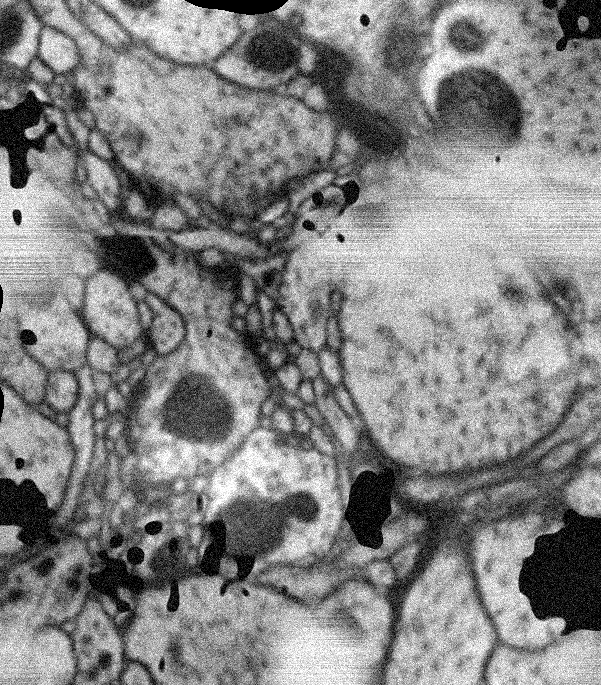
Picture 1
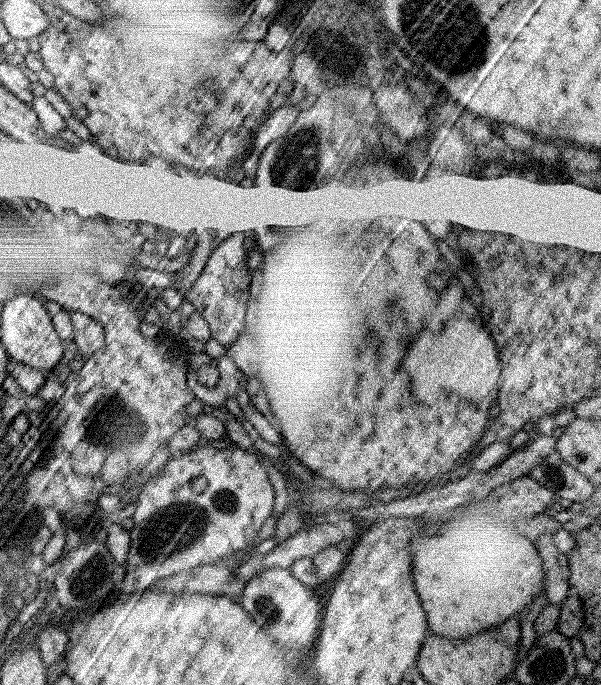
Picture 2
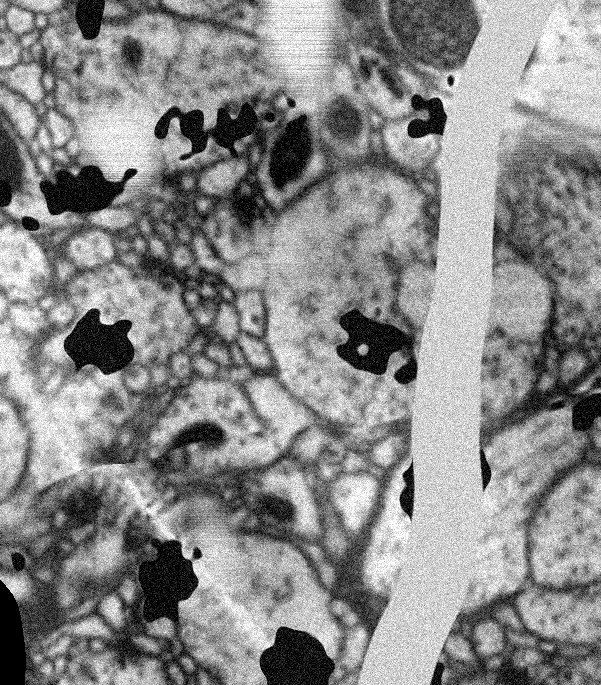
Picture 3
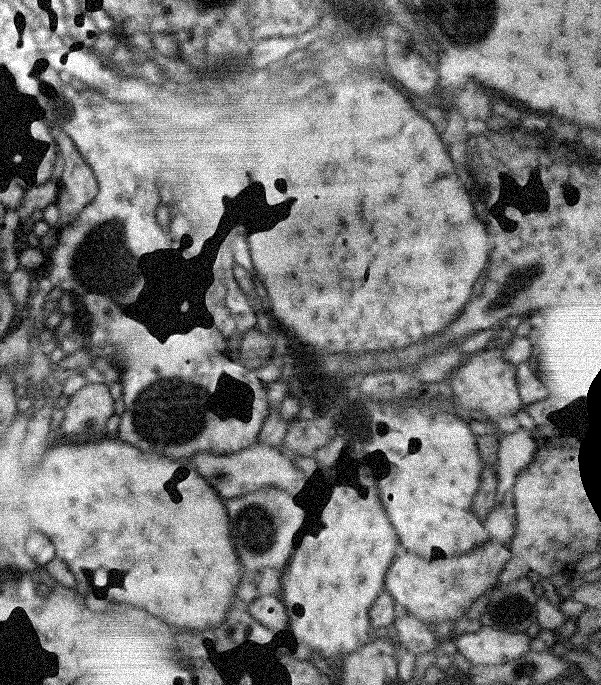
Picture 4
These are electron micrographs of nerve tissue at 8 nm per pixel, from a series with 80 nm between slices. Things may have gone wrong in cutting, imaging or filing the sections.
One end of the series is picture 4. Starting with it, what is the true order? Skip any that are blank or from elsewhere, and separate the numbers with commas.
4, 1, 2, 3

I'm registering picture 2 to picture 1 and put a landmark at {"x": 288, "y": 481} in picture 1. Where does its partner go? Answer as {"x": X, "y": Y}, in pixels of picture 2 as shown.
{"x": 212, "y": 482}

